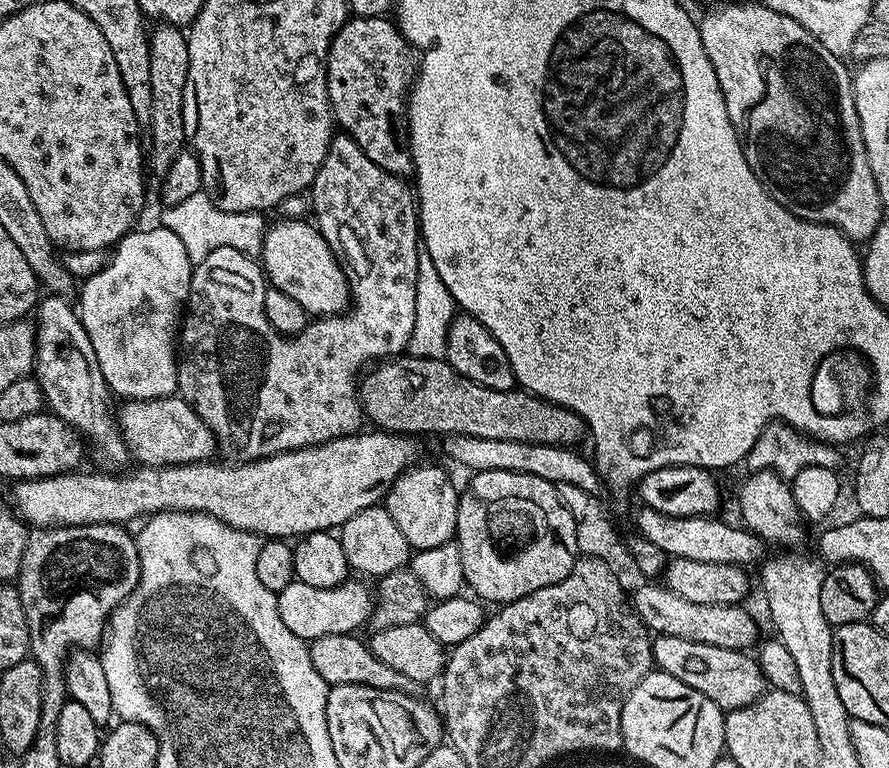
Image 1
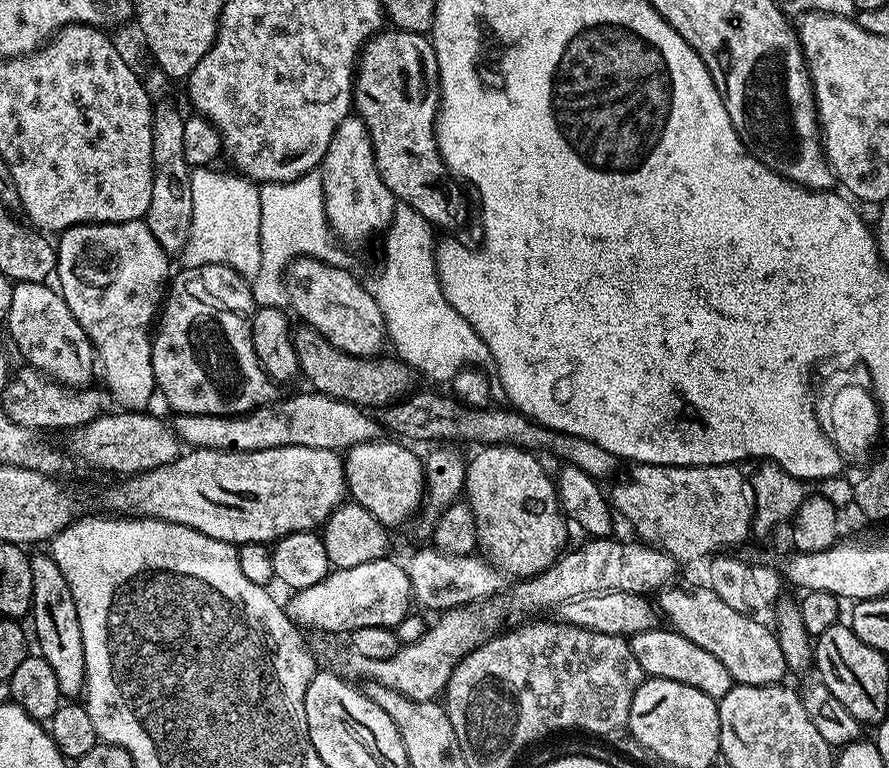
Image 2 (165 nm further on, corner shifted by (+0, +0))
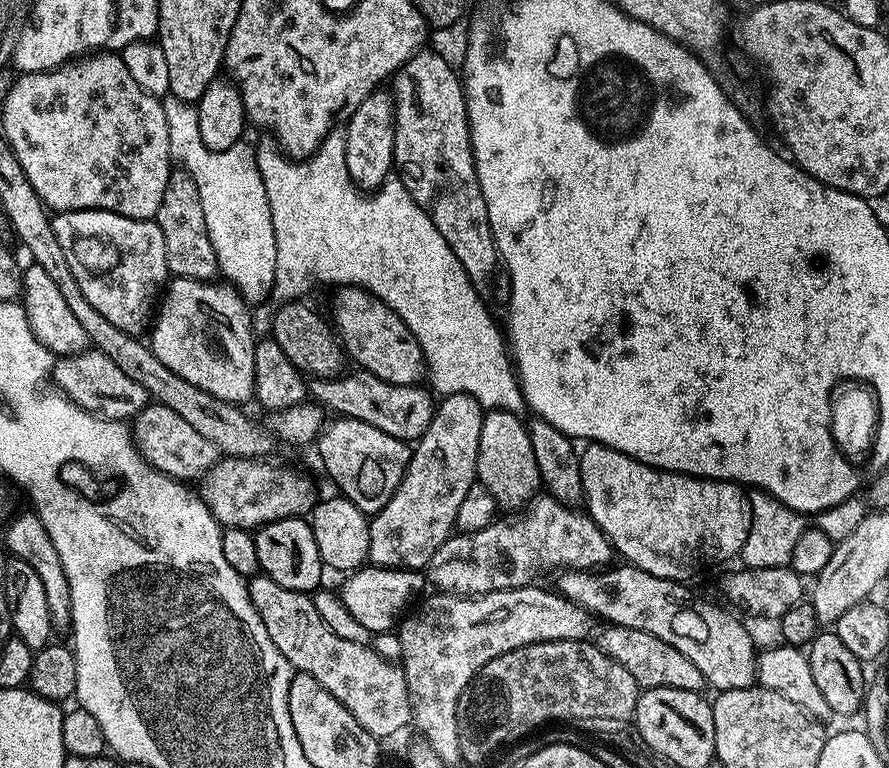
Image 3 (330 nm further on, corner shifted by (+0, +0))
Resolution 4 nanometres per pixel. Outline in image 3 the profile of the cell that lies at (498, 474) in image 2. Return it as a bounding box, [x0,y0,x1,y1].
[476,410,542,506]

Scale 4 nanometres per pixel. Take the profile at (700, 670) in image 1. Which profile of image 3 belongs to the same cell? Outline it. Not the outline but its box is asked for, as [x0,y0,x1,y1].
[594,624,705,692]

